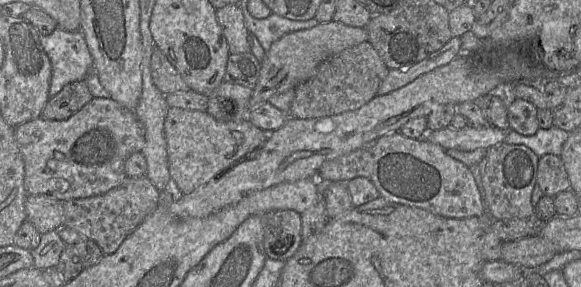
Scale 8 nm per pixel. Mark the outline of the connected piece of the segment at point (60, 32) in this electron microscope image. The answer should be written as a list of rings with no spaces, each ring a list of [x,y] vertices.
[[[57,27],[52,33],[41,37],[41,44],[48,55],[52,66],[52,76],[49,88],[50,97],[54,96],[70,82],[85,80],[86,76],[93,71],[93,57],[81,30],[68,31]]]

